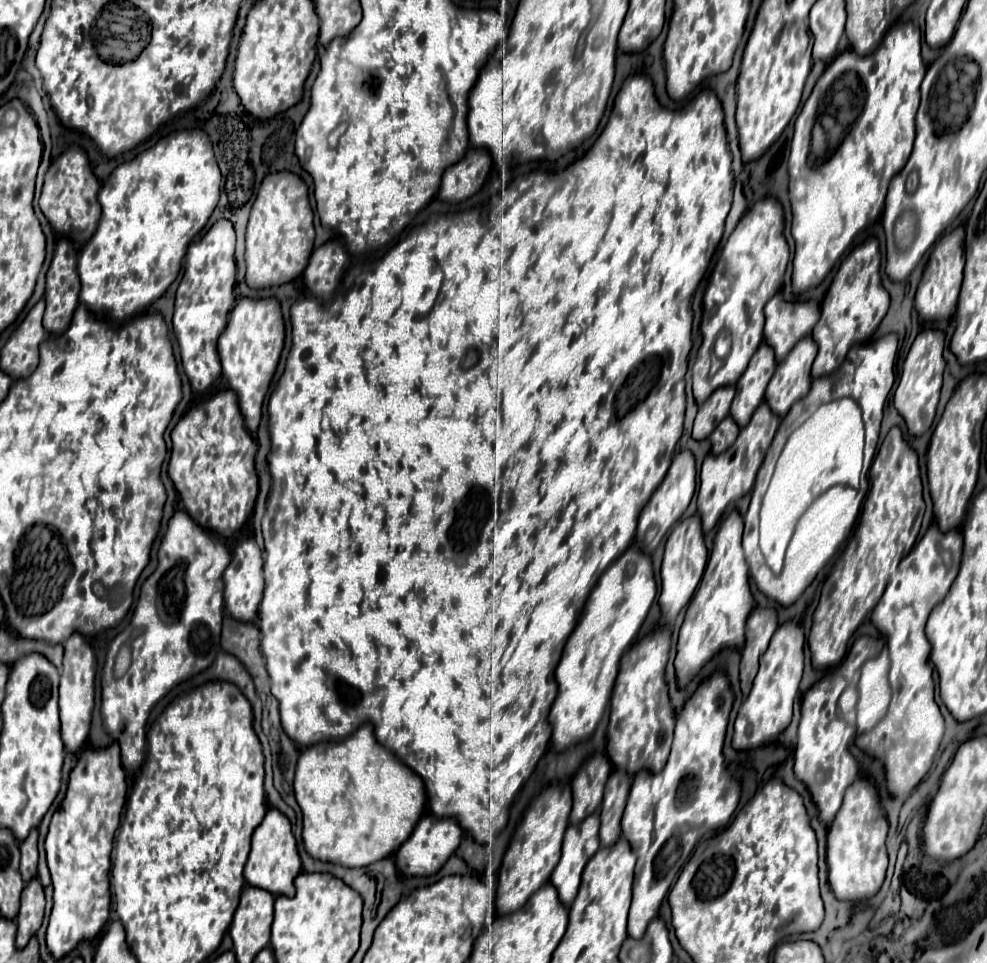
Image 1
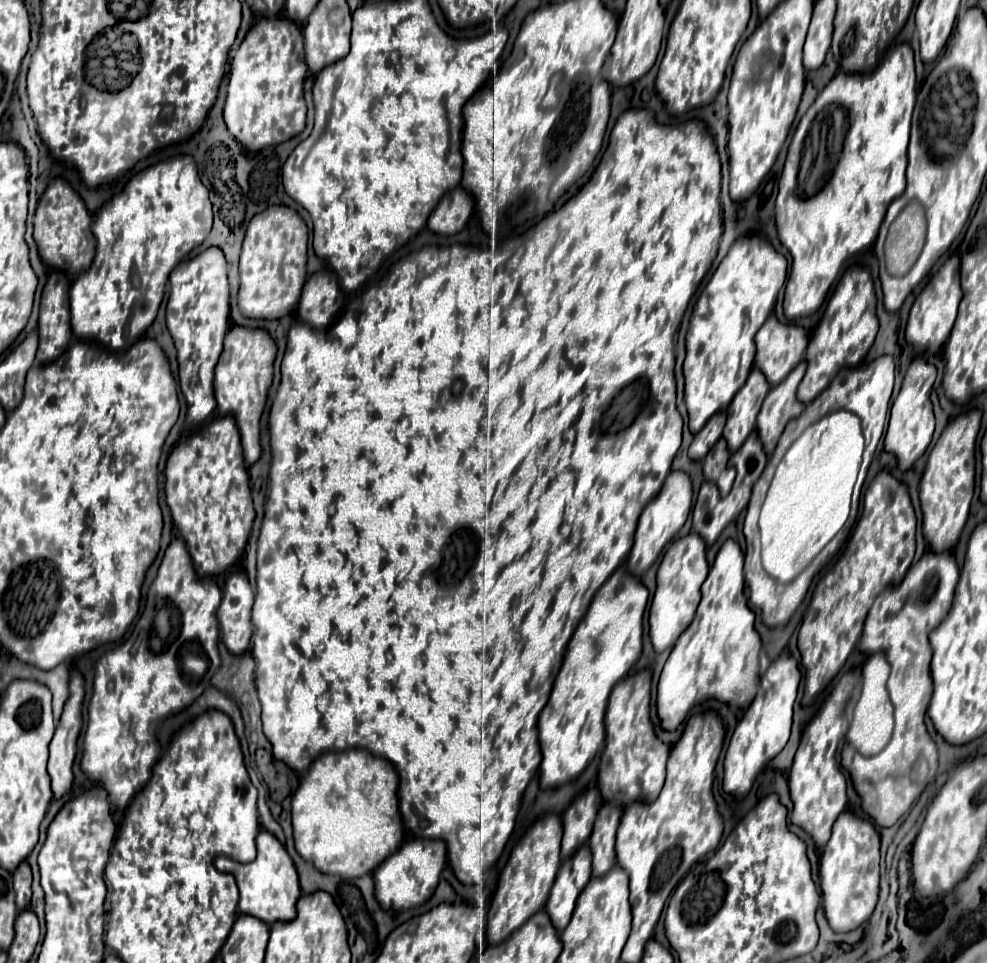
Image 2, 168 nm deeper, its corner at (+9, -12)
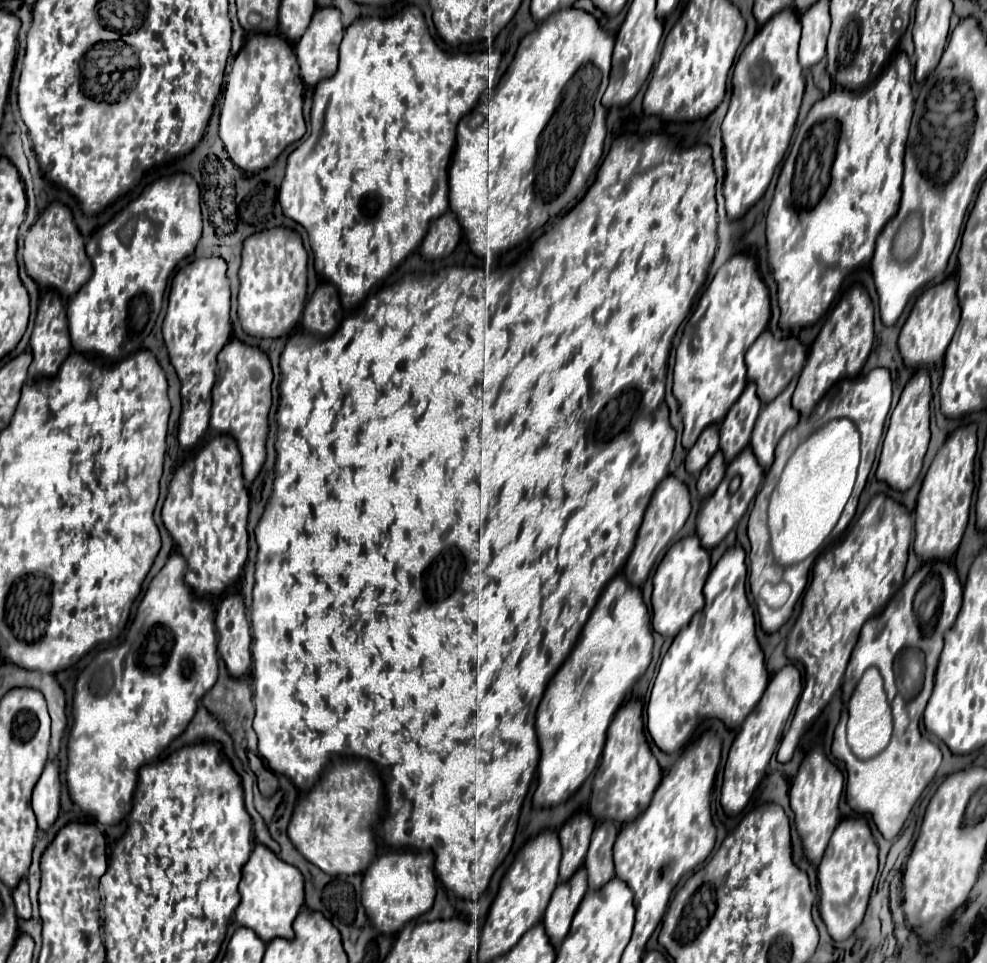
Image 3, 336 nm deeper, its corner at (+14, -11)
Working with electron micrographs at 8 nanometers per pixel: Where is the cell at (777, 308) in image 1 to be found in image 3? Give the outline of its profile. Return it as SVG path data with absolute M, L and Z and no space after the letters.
M764 331L754 345L746 353L746 367L748 367L748 379L756 383L756 395L762 401L762 405L770 403L786 385L792 381L794 375L802 371L806 363L806 347L796 339L796 337L786 337L786 339L774 339L770 331Z

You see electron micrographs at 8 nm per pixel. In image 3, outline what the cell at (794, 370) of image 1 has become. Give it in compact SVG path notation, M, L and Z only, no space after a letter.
M792 381L770 405L764 405L754 425L750 447L764 471L768 471L774 463L774 449L786 429L792 429L798 423L798 411L792 407L794 387L796 381Z

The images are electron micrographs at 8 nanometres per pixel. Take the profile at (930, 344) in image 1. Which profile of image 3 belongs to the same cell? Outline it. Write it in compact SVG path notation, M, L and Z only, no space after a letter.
M920 369L904 387L902 397L890 417L890 427L884 437L882 455L876 469L876 477L896 491L908 491L922 471L922 461L930 439L930 401L932 401L931 380L928 371Z

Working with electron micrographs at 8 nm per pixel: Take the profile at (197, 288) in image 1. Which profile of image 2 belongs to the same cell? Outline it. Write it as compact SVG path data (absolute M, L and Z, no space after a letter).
M207 248L191 260L181 262L169 276L167 328L173 336L179 358L179 384L187 400L187 422L199 426L215 410L213 368L223 350L223 336L229 330L229 282L223 250Z

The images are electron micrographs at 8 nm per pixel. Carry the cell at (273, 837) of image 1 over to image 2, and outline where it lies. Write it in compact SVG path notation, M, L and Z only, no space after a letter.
M261 830L257 836L257 858L249 864L239 864L235 872L235 880L239 886L239 912L251 914L265 924L273 924L277 920L293 920L295 918L295 902L301 896L297 870L293 860L289 858L283 844L267 830Z

